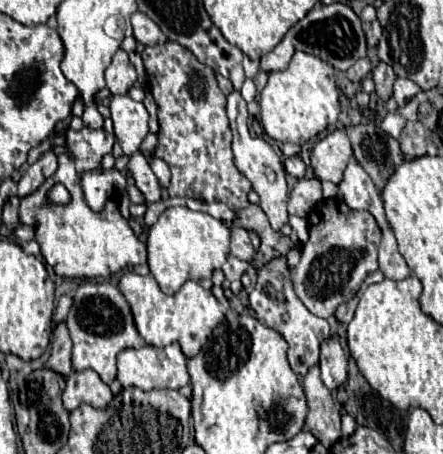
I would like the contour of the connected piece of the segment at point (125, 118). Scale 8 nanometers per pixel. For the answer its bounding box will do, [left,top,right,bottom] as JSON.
[110,94,148,156]

